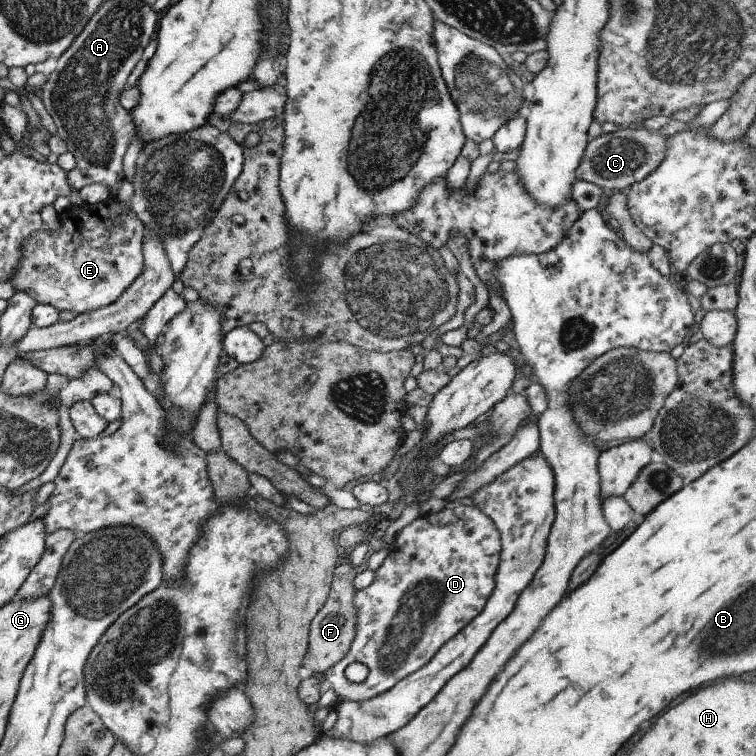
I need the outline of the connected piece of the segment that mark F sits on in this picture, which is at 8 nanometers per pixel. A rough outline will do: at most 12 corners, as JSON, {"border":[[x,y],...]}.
{"border":[[336,565],[327,598],[310,622],[302,666],[322,677],[355,636],[358,588]]}

